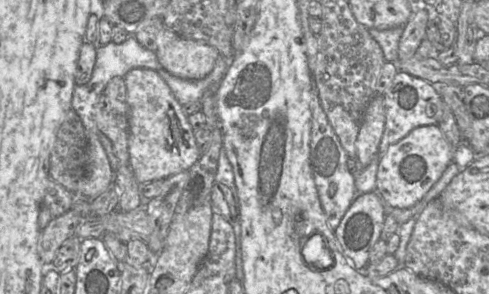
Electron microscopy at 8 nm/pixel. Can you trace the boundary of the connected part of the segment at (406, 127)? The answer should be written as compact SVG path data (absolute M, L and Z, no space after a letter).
M398 71L390 87L383 94L385 107L385 127L381 138L378 155L382 156L388 148L407 136L413 129L437 125L444 112L445 102L430 82Z

